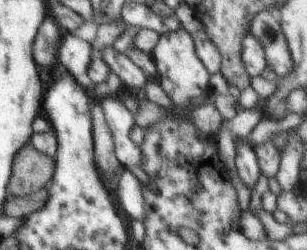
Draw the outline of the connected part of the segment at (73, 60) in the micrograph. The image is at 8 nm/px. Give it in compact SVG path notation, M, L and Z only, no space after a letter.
M63 32L58 65L64 67L74 79L86 75L94 56L92 46L88 42L73 34Z

